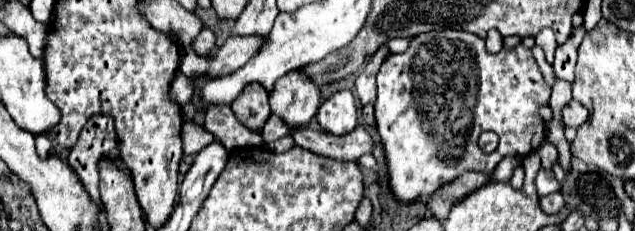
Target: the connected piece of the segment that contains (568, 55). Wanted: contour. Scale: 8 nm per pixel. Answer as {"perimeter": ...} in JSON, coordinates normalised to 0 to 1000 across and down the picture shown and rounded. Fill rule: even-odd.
{"perimeter":[[[917,108],[917,117],[910,117],[910,126],[904,126],[901,160],[898,160],[885,203],[876,212],[876,255],[872,255],[872,273],[869,273],[876,333],[885,333],[885,342],[904,359],[907,221],[910,221],[910,203],[913,203],[920,152],[923,152],[923,134],[920,134],[920,108]]]}

